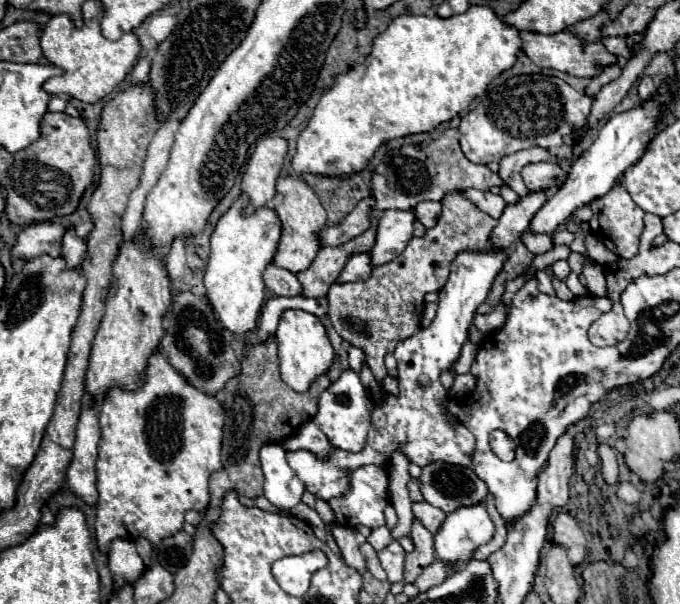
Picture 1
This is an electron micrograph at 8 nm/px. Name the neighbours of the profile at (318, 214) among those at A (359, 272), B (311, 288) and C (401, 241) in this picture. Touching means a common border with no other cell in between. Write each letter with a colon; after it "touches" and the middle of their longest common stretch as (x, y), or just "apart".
A: apart
B: touches (310, 262)
C: apart

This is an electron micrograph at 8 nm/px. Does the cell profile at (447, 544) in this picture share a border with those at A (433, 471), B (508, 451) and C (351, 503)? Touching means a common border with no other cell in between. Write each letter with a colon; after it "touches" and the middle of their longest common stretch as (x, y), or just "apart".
A: touches (464, 506)
B: apart
C: apart

